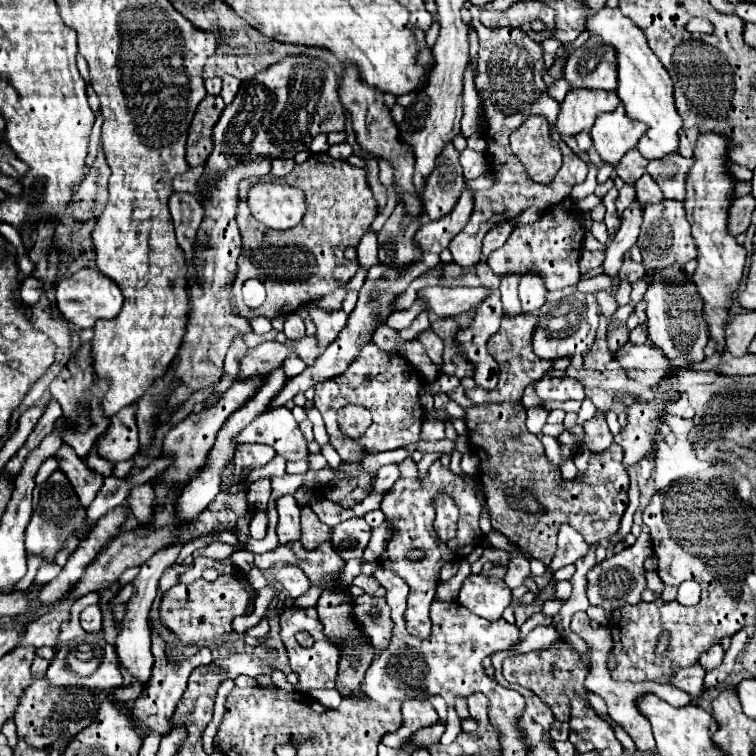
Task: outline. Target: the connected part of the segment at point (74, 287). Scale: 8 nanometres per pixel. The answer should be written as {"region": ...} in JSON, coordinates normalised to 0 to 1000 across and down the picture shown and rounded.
{"region":[[[106,356],[90,369],[82,369],[74,377],[74,406],[85,417],[85,422],[106,435],[119,435],[130,422],[151,422],[156,417],[159,406],[164,401],[164,393],[156,382],[156,377],[135,364],[130,356]]]}

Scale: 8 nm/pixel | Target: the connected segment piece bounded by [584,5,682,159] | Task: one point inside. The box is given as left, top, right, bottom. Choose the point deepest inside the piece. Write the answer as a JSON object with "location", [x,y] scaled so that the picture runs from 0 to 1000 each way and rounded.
{"location":[852,114]}

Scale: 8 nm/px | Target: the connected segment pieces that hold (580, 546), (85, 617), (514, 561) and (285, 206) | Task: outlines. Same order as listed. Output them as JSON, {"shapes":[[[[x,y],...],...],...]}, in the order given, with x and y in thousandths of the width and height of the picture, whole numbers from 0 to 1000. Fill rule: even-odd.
{"shapes":[[[[743,694],[738,705],[738,726],[733,731],[733,739],[728,742],[728,750],[722,750],[722,758],[717,763],[706,763],[709,776],[720,779],[738,753],[743,753],[751,745],[762,745],[778,731],[778,726],[780,721],[775,721],[772,713],[754,694]]],[[[119,800],[108,808],[106,813],[106,824],[116,837],[127,837],[135,832],[135,808],[130,800]]],[[[675,731],[675,739],[672,739],[672,758],[667,763],[669,774],[675,779],[683,779],[693,771],[693,766],[701,761],[701,745],[693,734],[688,731]]],[[[368,242],[336,245],[328,253],[328,271],[344,295],[376,306],[397,295],[402,284],[402,255]]]]}

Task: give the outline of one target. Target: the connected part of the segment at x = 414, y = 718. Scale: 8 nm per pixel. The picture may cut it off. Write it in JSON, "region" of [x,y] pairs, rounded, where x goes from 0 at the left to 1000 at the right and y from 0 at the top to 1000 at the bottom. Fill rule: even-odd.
{"region":[[[540,925],[532,930],[532,959],[529,959],[529,964],[511,972],[505,978],[505,983],[513,988],[529,988],[534,983],[534,978],[542,975],[548,967],[553,967],[558,962],[569,962],[577,954],[579,954],[579,946],[577,946],[574,935],[569,933],[569,927]]]}

